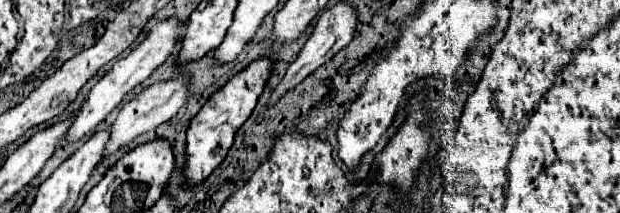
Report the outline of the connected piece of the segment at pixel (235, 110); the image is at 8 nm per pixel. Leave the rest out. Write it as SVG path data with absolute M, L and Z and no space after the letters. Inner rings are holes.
M260 57L260 59L252 61L248 67L238 71L236 75L232 75L228 79L228 83L224 87L220 87L204 103L204 107L198 111L198 115L192 119L192 123L188 127L188 135L186 135L188 163L186 163L186 171L184 171L184 181L188 185L204 181L224 161L224 157L226 157L226 153L234 141L236 131L244 125L244 121L254 111L258 97L264 91L266 81L274 69L274 63L276 61L272 57Z

